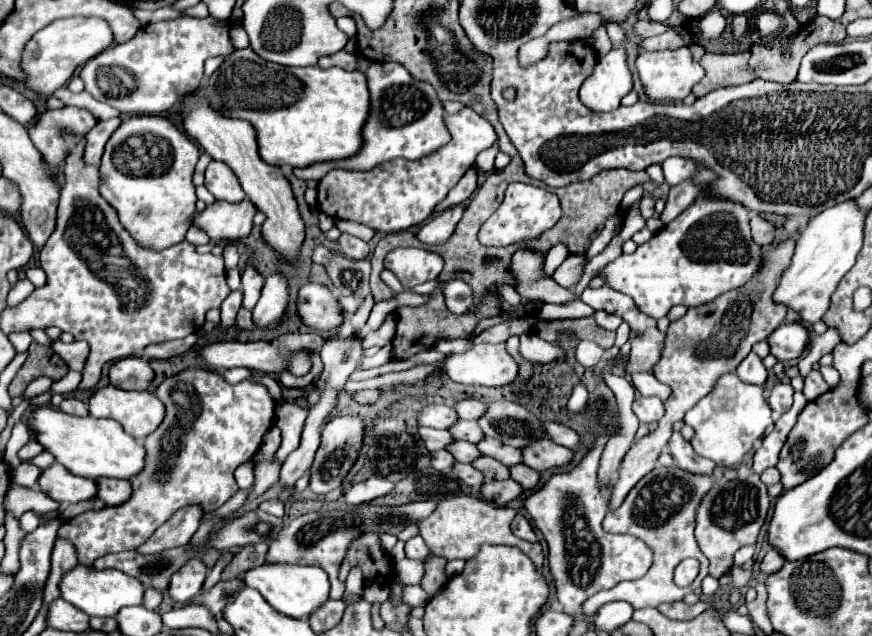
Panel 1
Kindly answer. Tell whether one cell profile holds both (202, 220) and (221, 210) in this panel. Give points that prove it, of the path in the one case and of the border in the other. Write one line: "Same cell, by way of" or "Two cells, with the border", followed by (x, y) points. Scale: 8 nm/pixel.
Same cell, by way of (212, 217)

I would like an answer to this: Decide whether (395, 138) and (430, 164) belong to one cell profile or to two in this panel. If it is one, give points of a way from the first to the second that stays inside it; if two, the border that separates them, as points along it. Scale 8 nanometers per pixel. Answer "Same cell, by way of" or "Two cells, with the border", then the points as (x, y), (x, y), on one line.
Two cells, with the border (382, 163), (396, 158), (417, 160), (425, 155), (430, 155), (433, 151), (438, 151), (441, 147), (447, 146), (448, 143)

